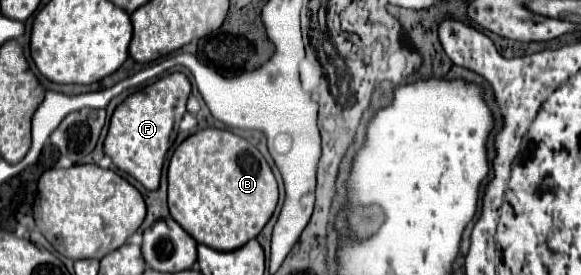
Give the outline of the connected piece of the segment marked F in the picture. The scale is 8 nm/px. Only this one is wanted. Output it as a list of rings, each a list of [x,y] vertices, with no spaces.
[[[166,74],[160,80],[130,94],[110,118],[104,152],[112,158],[118,170],[136,178],[146,190],[156,190],[160,184],[162,164],[168,148],[176,138],[182,114],[186,112],[186,100],[190,96],[190,90],[190,80],[184,74]]]

